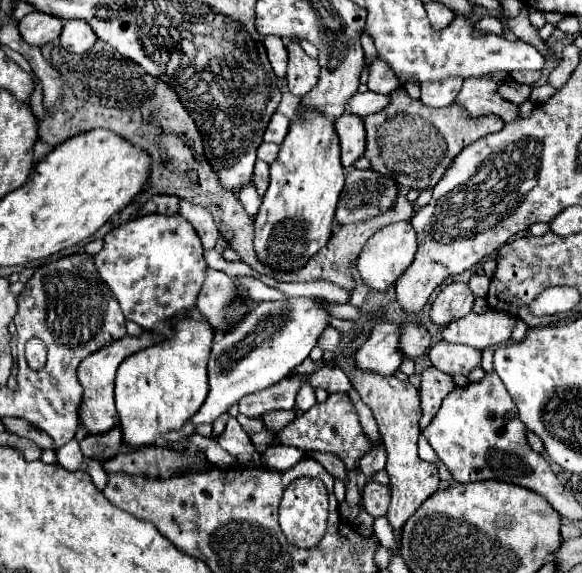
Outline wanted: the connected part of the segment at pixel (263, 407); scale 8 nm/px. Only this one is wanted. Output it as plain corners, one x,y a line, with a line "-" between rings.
285,378
277,386
269,390
261,390
257,394
247,394
239,402
239,412
247,418
263,418
263,414
273,410
293,410
295,394
301,388
303,380
299,378

